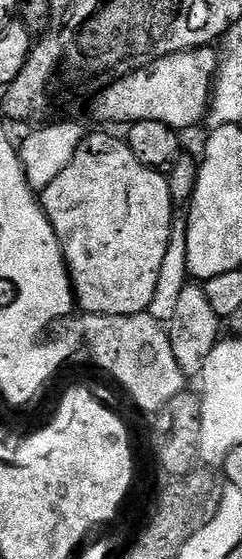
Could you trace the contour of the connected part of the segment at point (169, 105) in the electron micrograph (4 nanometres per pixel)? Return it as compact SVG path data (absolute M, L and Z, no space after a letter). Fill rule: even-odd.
M213 48L169 54L146 66L144 70L134 70L127 77L106 86L92 103L93 114L101 122L132 124L143 120L159 120L173 130L186 132L200 118L202 121L206 117L207 91L214 81L218 65L219 54Z

